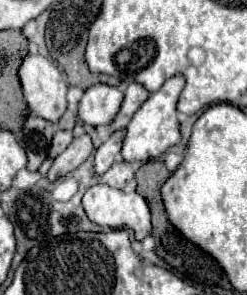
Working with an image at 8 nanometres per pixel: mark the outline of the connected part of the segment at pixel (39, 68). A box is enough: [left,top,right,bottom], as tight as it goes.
[19,55,67,123]

